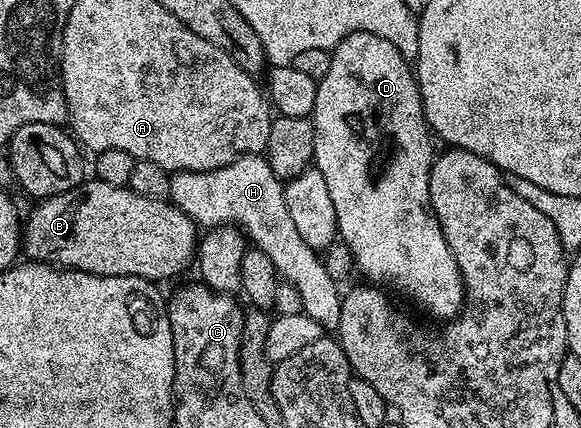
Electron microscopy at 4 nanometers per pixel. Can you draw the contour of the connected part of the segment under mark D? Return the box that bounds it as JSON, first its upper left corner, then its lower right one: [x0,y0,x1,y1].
[312,33,466,319]

